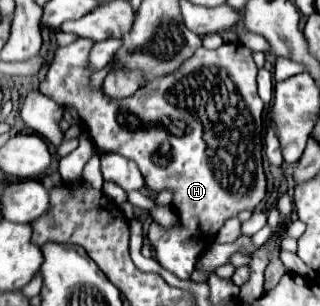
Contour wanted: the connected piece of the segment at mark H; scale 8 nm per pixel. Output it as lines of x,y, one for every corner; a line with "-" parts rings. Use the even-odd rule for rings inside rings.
77,38
67,46
59,46
39,90
61,106
71,104
77,108
97,150
117,152
133,160
151,190
159,192
163,188
171,188
175,192
173,210
179,216
179,224
171,230
163,230
153,222
149,228
149,242
155,250
157,262
177,278
185,280
195,270
199,256
215,240
221,224
227,218
237,216
241,210
253,210
265,196
265,174
261,164
263,102
257,94
257,66
253,62
253,50
243,44
223,44
217,50
197,50
181,68
153,80
151,88
143,88
123,100
109,100
101,90
95,92
89,88
91,72
87,70
87,54
91,46
93,40
87,38
-
235,88
239,88
239,96
243,96
243,104
247,104
247,112
251,112
251,124
255,124
255,132
251,132
251,136
235,136

